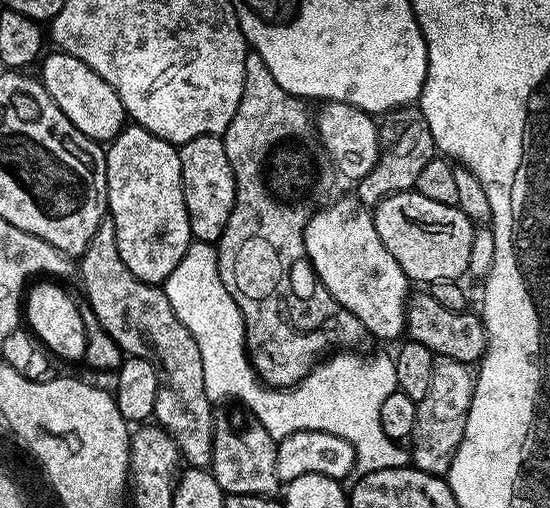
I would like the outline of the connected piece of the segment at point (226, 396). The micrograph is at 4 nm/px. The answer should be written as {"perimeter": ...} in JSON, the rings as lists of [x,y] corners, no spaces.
{"perimeter":[[[193,242],[186,250],[182,262],[174,266],[174,274],[170,274],[170,278],[164,280],[162,287],[174,314],[178,314],[182,326],[186,326],[194,342],[198,342],[198,354],[202,354],[202,382],[206,386],[209,400],[213,402],[237,400],[242,407],[249,408],[256,415],[255,423],[265,428],[272,435],[272,439],[277,442],[298,430],[318,430],[345,438],[354,446],[355,471],[359,475],[373,473],[378,469],[402,468],[409,463],[409,451],[402,450],[403,447],[397,441],[388,438],[383,433],[381,424],[382,404],[390,394],[398,390],[394,359],[391,355],[360,357],[359,351],[340,350],[332,354],[336,356],[329,355],[327,359],[317,364],[309,376],[305,380],[299,380],[294,387],[269,388],[252,369],[252,361],[248,358],[248,348],[244,345],[242,310],[238,310],[238,302],[230,298],[230,290],[222,286],[216,250],[211,243]]]}

